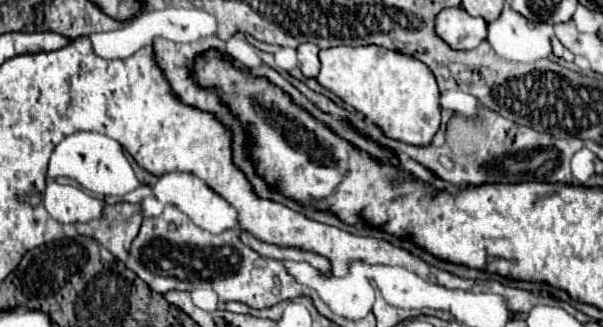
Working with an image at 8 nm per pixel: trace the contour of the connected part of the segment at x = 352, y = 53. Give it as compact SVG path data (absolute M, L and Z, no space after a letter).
M370 44L320 50L320 64L318 82L378 124L388 138L418 146L432 142L440 126L440 94L436 78L424 62L404 52Z

